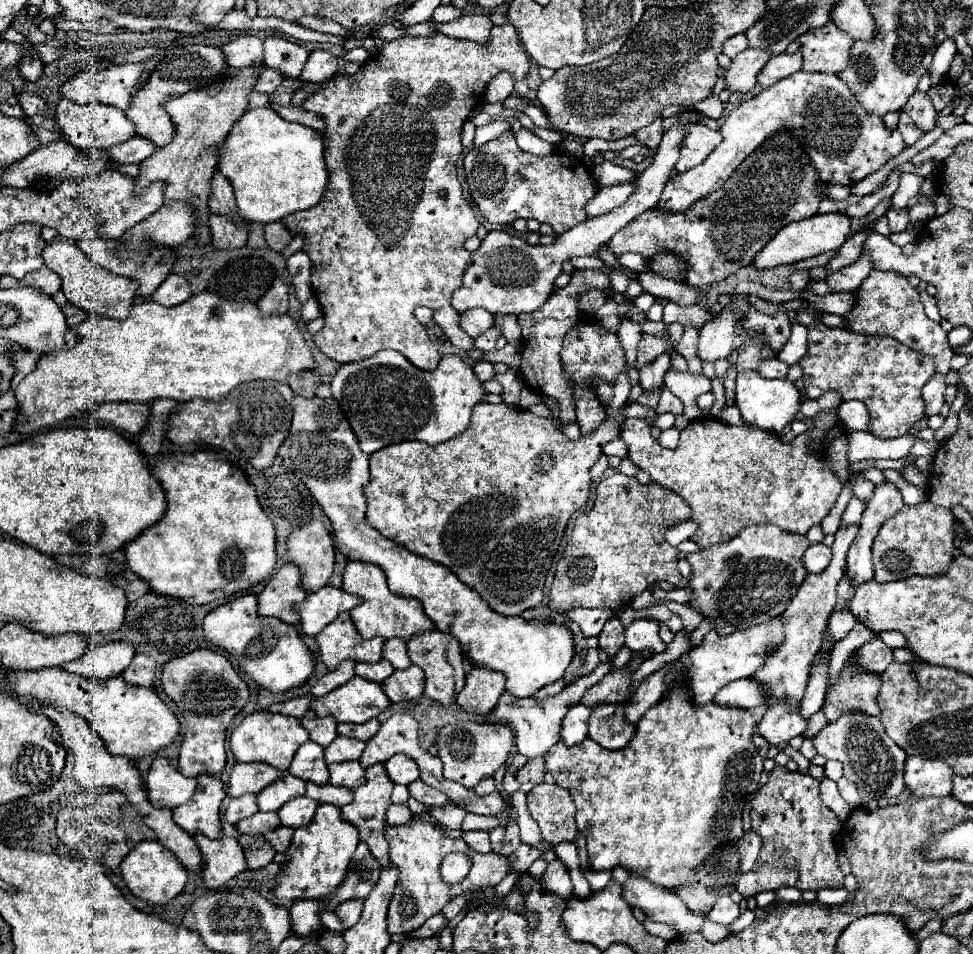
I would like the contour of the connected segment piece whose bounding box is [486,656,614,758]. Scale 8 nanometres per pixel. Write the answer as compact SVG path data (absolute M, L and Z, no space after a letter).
M608 658L608 662L600 664L592 674L578 678L574 684L566 686L560 694L546 698L546 700L534 700L532 696L528 698L516 698L510 692L504 692L496 704L496 708L486 716L486 722L506 722L510 724L510 728L514 730L516 736L516 744L520 746L520 754L528 756L528 758L536 758L536 756L544 756L548 752L550 746L554 746L560 740L560 730L562 730L562 716L566 714L568 704L580 702L580 698L596 684L600 682L610 670L612 670L612 658Z

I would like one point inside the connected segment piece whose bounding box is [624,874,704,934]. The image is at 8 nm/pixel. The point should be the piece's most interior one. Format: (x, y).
(659, 905)

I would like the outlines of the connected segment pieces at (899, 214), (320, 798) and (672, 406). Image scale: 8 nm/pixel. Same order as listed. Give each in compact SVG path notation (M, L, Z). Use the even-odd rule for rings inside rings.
M888 208L886 218L888 218L892 232L902 232L910 224L910 210L908 208Z
M306 782L306 796L316 800L316 802L326 802L326 804L334 804L334 806L342 808L352 800L352 790L332 786L332 784L318 786L318 784L312 784L312 782Z
M664 386L662 388L662 394L660 394L660 404L658 404L658 408L656 408L660 414L662 412L672 412L672 414L682 414L682 410L684 410L684 404Z

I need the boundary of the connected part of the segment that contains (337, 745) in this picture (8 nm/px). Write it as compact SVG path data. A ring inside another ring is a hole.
M338 736L328 748L326 748L326 762L346 762L346 760L358 760L364 752L364 742L350 738L350 736Z

